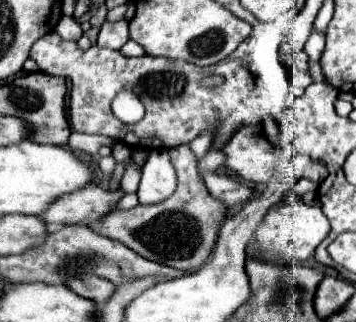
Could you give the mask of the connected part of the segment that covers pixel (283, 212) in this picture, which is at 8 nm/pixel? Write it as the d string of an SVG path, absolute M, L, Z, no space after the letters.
M303 201L277 205L267 211L255 233L255 245L259 247L259 261L275 265L283 265L287 261L303 263L313 255L313 251L329 235L329 231L331 231L329 221L319 207L309 207Z

